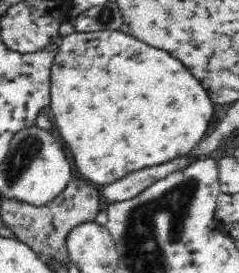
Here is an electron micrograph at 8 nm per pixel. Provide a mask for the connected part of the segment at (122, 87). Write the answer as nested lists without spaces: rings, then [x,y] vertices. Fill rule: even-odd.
[[[127,29],[76,32],[63,36],[51,69],[50,108],[56,130],[68,146],[75,170],[94,185],[108,185],[130,172],[188,154],[208,132],[214,114],[210,95],[180,60],[134,38]]]

